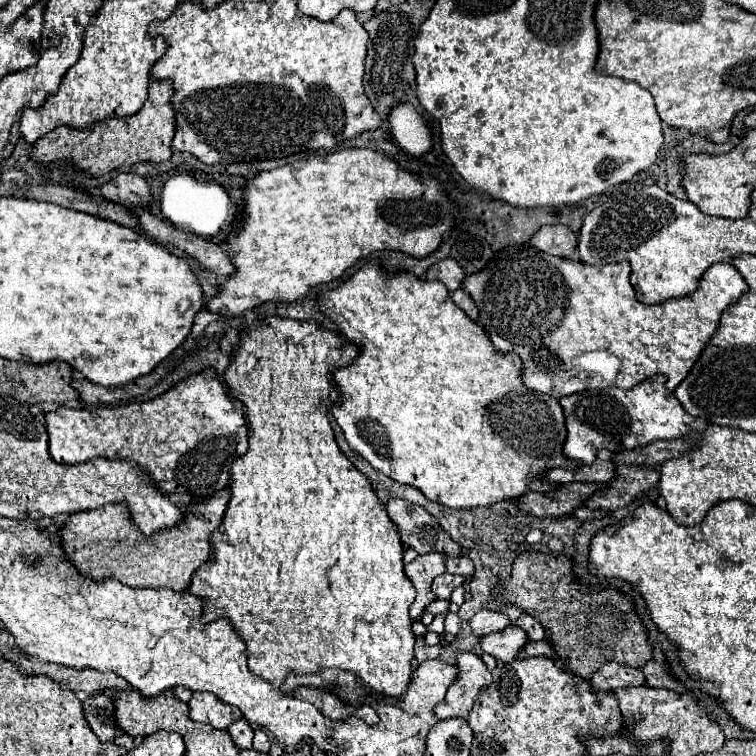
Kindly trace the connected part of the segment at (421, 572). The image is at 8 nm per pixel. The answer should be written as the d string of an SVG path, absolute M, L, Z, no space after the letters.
M441 553L419 555L415 561L405 565L405 575L411 579L411 583L417 589L417 599L411 605L413 619L417 619L423 613L423 609L433 601L431 581L441 573L445 573L445 561L443 561Z

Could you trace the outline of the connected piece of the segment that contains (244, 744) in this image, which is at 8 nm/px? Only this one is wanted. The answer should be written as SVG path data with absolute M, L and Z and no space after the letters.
M239 719L237 723L233 723L227 731L229 731L229 735L233 737L233 741L235 741L235 745L239 749L249 749L251 747L251 743L253 743L253 729L251 729L251 725L245 719Z

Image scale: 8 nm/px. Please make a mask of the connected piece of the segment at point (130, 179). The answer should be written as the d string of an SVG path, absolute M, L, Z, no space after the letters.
M119 173L115 179L101 185L101 195L125 207L143 207L151 201L151 191L145 177L137 173Z

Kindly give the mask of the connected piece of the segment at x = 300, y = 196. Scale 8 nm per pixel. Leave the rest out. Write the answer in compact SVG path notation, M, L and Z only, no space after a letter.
M343 149L343 151L335 151L335 153L329 153L327 157L307 157L307 159L301 159L301 161L295 161L291 165L285 165L285 167L279 167L279 169L271 169L271 171L261 171L257 173L253 179L247 181L245 189L243 189L243 213L245 213L245 221L243 221L243 227L235 233L231 233L227 239L225 239L225 253L229 253L229 259L233 261L235 265L235 273L229 275L221 285L219 285L219 291L215 297L209 299L207 303L207 311L209 313L217 313L221 315L223 321L231 319L231 317L239 317L263 303L269 303L269 301L287 301L287 303L293 303L293 301L299 301L305 297L307 289L313 287L313 285L319 285L319 283L329 283L337 277L341 277L345 273L345 269L349 269L357 259L361 257L367 257L369 253L373 251L381 251L381 249L401 249L405 251L407 255L413 255L413 257L425 257L429 253L433 253L441 239L443 239L443 233L449 231L453 227L453 205L449 205L449 199L445 197L445 191L443 187L439 185L439 181L435 179L429 179L429 177L423 177L423 175L411 175L407 171L403 171L395 161L391 161L389 157L381 155L381 153L375 153L371 149Z

